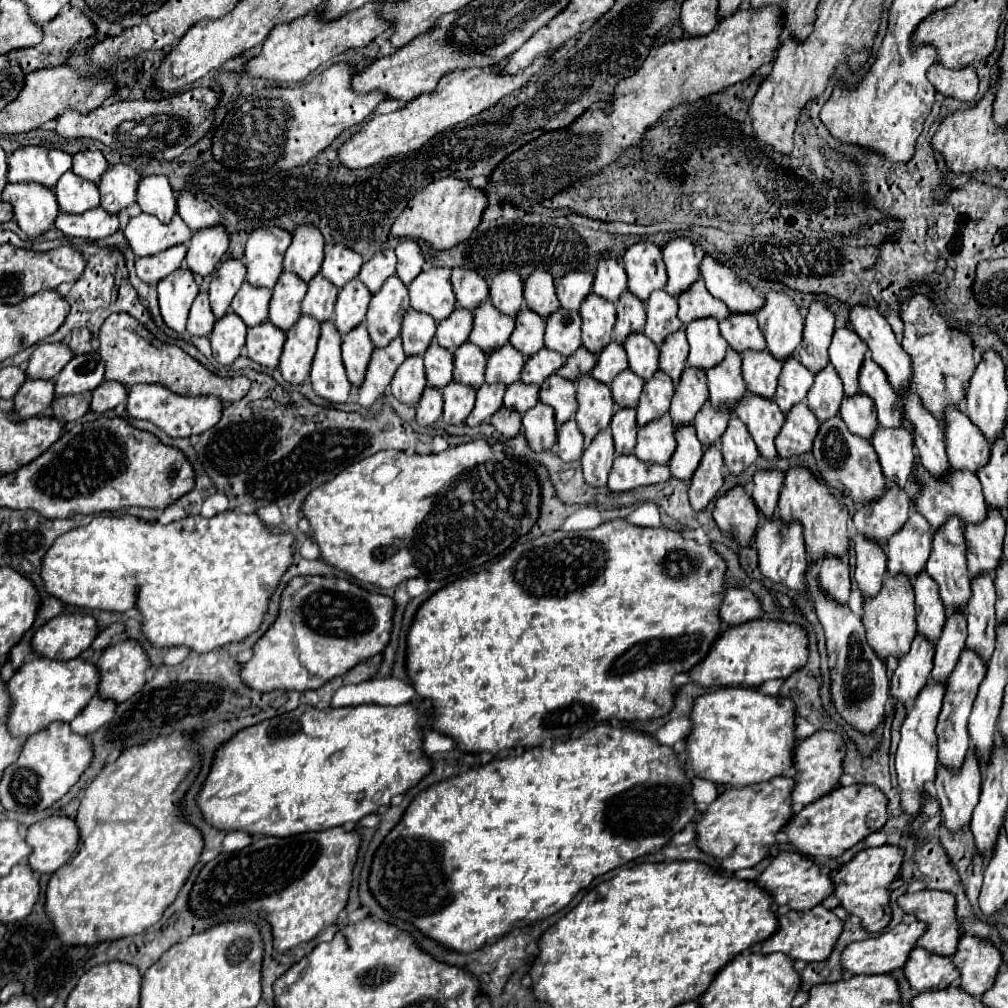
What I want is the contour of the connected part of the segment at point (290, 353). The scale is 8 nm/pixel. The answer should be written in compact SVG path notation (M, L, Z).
M302 315L298 323L286 333L284 351L278 365L286 383L300 385L308 379L318 337L320 323L308 315Z

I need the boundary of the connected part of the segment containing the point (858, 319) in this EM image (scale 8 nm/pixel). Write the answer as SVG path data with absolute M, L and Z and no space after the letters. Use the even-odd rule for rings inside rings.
M856 305L850 309L850 323L854 327L854 331L858 333L858 337L868 345L870 349L870 355L872 355L872 361L876 365L880 365L888 377L888 383L892 385L894 393L898 397L902 397L902 391L906 387L912 385L912 359L908 353L904 353L904 349L898 345L890 325L886 323L886 319L872 307L864 307L864 305Z

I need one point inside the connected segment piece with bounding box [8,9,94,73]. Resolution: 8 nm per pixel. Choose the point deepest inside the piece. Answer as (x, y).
(71, 26)

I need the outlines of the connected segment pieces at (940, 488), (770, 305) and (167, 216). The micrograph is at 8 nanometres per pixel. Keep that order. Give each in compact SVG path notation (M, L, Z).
M920 465L920 479L924 483L922 491L920 491L920 497L916 499L916 505L914 509L918 513L922 513L930 527L934 531L938 531L950 517L958 517L962 521L962 529L966 525L976 525L976 523L982 523L988 515L988 505L984 501L984 495L982 495L982 487L980 487L980 481L974 473L970 471L950 471L950 475L944 479L944 481L938 481L934 479L922 465Z
M770 291L756 319L766 337L768 351L782 363L790 359L800 345L804 327L802 315L798 313L792 299L784 293Z
M150 175L140 181L138 205L144 213L158 217L160 223L170 223L172 215L176 215L178 209L176 195L164 175Z

